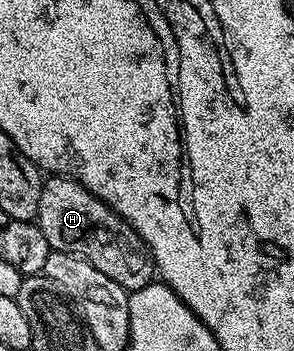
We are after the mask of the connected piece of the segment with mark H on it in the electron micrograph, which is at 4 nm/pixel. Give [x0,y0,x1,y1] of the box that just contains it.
[36,175,156,293]

